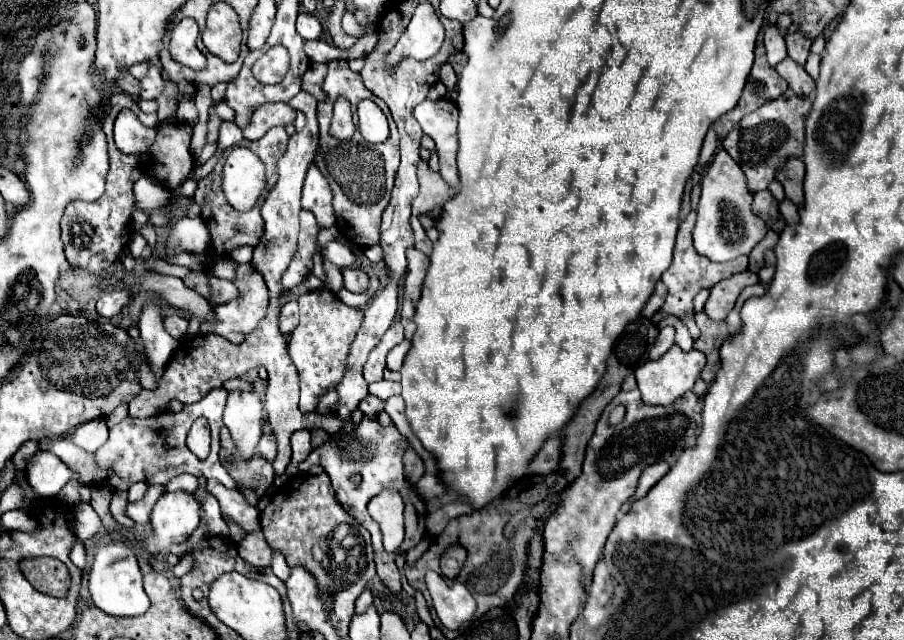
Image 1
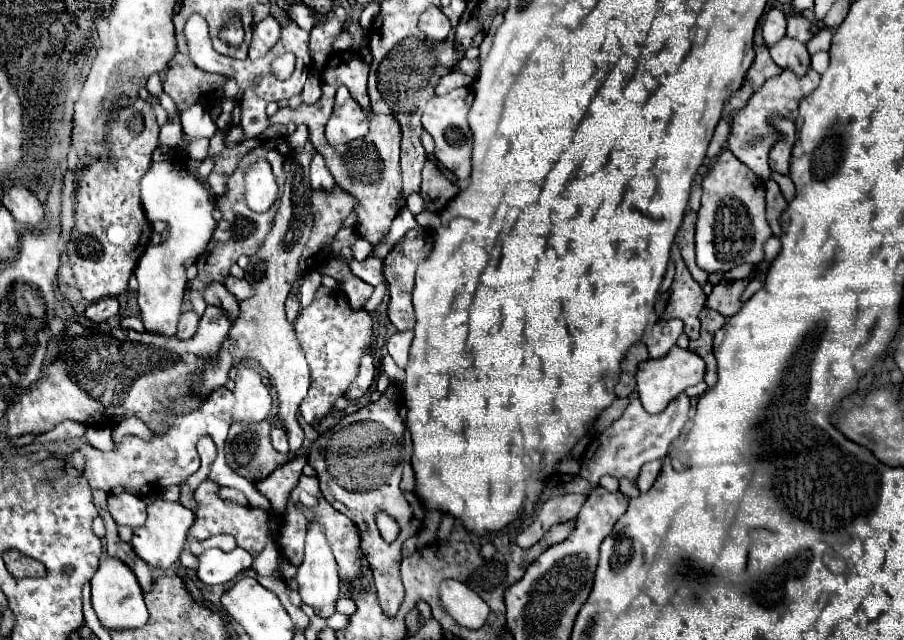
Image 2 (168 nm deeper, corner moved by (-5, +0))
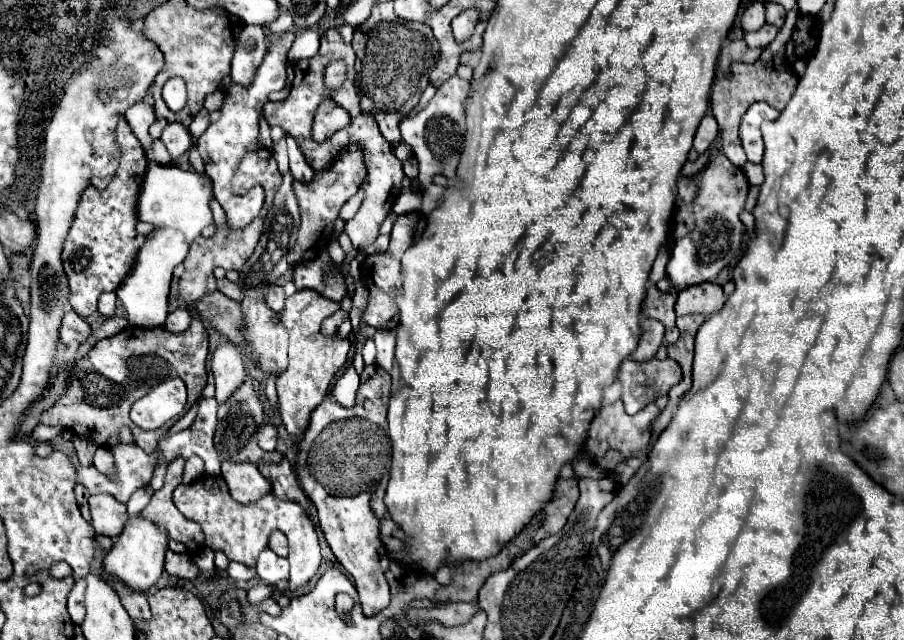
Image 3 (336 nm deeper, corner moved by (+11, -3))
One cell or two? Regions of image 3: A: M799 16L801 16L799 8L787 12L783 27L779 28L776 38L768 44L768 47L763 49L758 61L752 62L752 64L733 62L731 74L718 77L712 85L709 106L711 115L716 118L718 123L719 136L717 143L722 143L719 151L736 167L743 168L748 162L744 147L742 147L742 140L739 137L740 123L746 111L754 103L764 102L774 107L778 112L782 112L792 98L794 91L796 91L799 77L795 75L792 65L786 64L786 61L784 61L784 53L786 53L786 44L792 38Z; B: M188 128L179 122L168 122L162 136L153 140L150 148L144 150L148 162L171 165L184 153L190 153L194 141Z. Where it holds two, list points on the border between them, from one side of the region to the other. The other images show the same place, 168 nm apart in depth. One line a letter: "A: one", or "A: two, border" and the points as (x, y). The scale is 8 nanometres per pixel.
A: one
B: two, border (159, 139), (166, 150), (174, 162)

